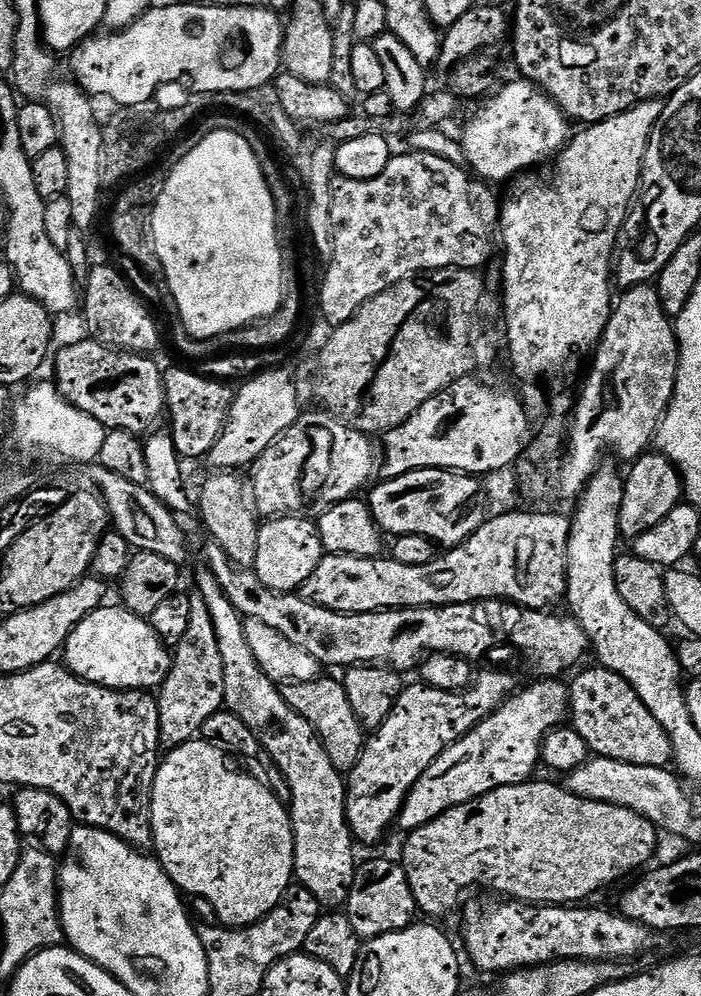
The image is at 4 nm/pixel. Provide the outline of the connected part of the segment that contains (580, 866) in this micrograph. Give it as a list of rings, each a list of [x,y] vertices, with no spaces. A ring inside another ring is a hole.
[[[533,778],[527,784],[515,784],[514,786],[502,786],[485,796],[474,798],[462,806],[454,806],[446,810],[438,818],[434,818],[429,824],[423,824],[420,828],[411,829],[407,833],[408,841],[404,844],[404,857],[402,863],[406,870],[406,878],[410,882],[410,890],[416,899],[417,909],[424,912],[425,917],[436,918],[432,916],[444,916],[447,912],[452,912],[459,906],[460,900],[452,896],[452,888],[460,892],[463,888],[468,888],[471,884],[489,884],[496,892],[505,892],[505,897],[513,900],[523,900],[525,904],[554,904],[557,906],[572,906],[577,902],[584,902],[587,896],[592,896],[595,892],[603,890],[607,884],[612,884],[615,880],[620,880],[623,876],[631,874],[635,868],[643,869],[648,859],[656,852],[656,835],[658,829],[656,825],[651,824],[642,814],[634,810],[628,810],[622,806],[614,806],[610,802],[598,802],[597,800],[587,800],[581,796],[576,796],[568,791],[567,787],[551,784],[548,780],[539,780]]]

